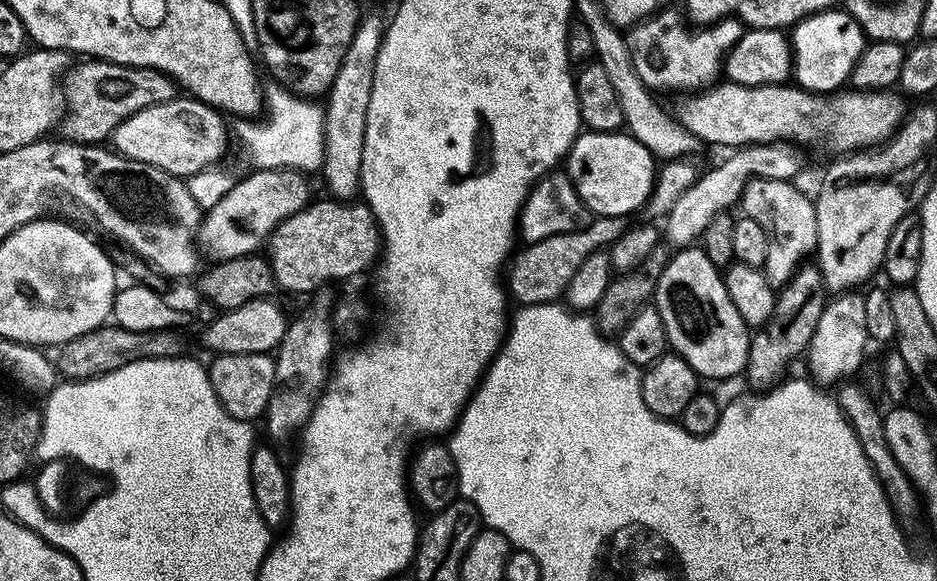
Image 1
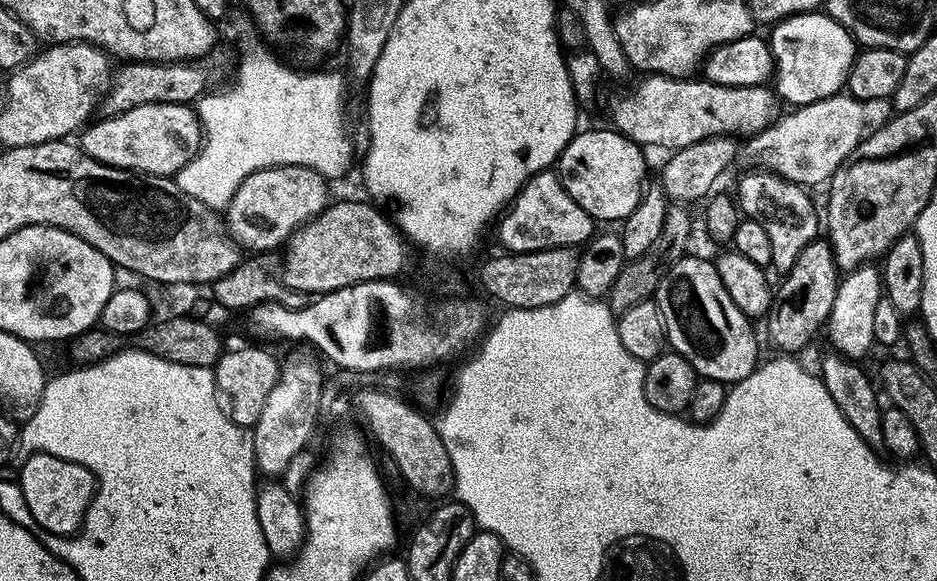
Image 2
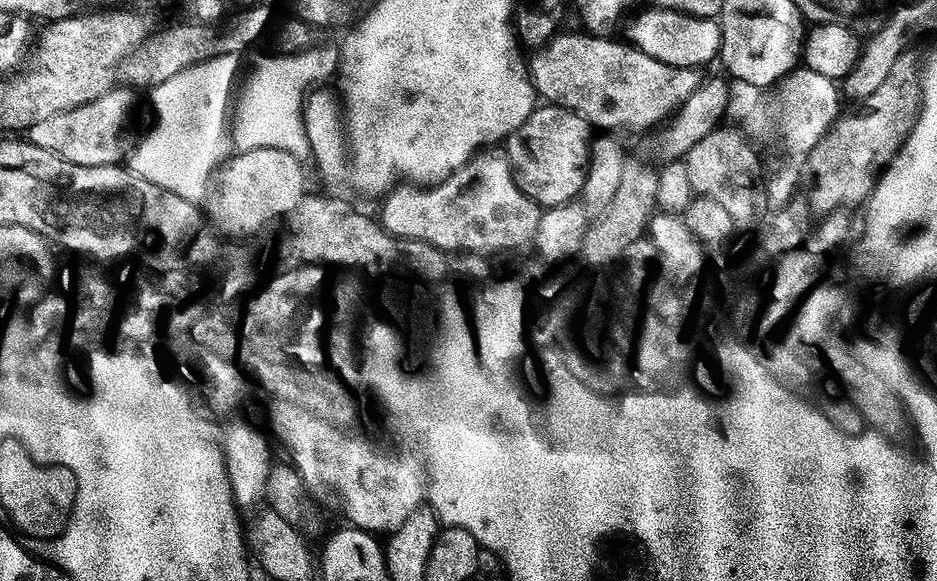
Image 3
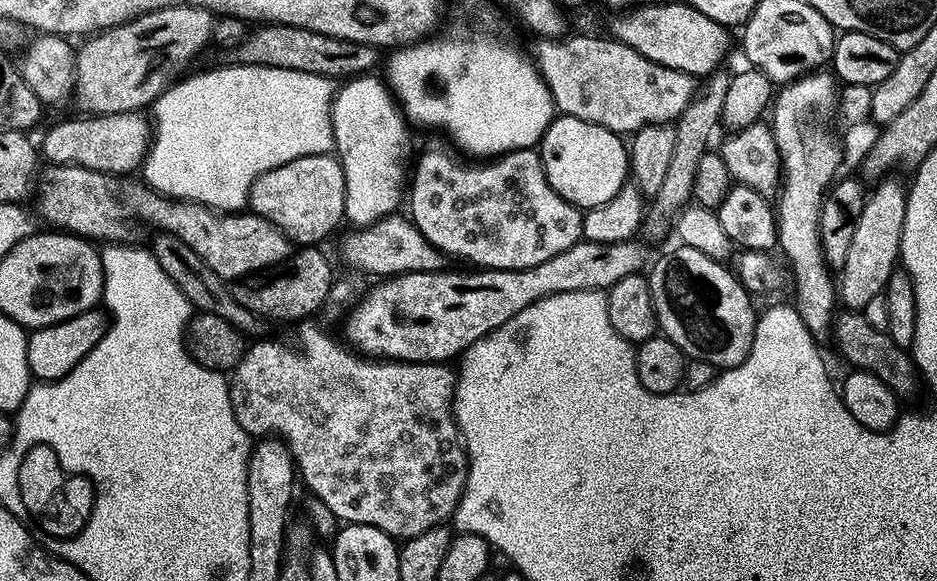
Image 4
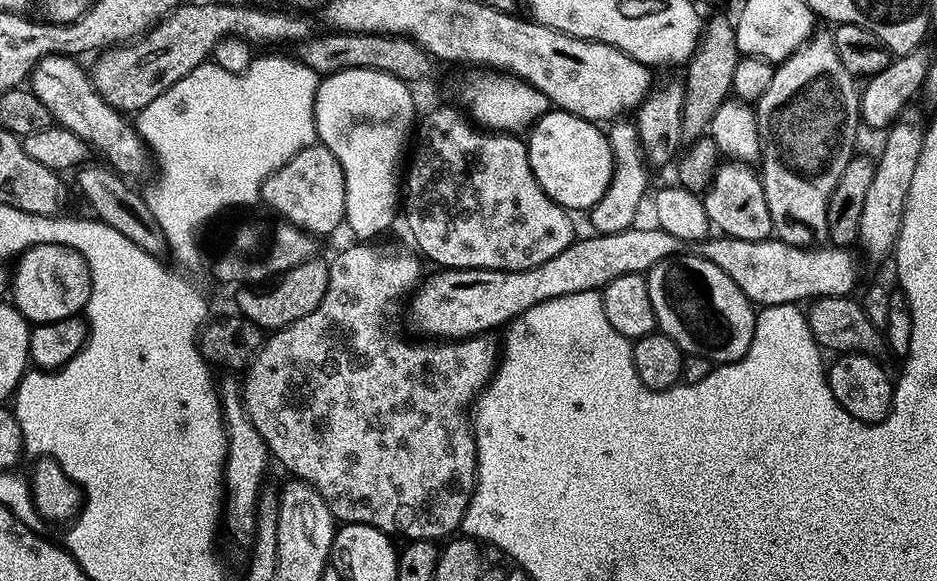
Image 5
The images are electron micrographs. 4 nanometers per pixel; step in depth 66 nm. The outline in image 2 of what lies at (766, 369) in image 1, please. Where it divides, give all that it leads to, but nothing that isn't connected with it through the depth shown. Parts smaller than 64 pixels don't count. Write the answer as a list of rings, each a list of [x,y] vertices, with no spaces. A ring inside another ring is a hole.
[[[815,238],[812,240],[800,254],[796,261],[793,262],[792,268],[787,270],[784,281],[781,282],[780,288],[775,289],[772,297],[772,307],[766,313],[768,320],[768,340],[774,347],[780,348],[785,353],[795,353],[795,348],[800,348],[816,331],[823,329],[828,323],[828,315],[834,306],[834,294],[840,284],[841,269],[836,267],[836,259],[832,253],[832,245],[827,239]]]

